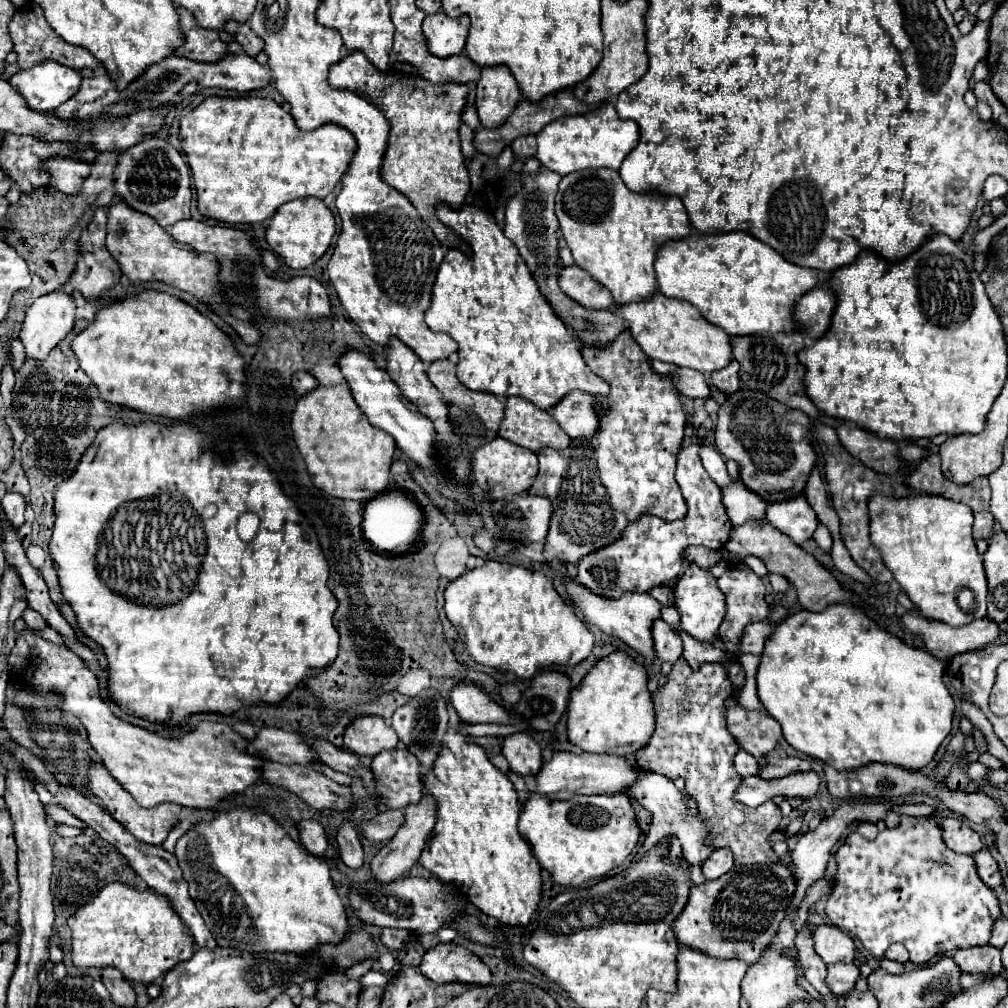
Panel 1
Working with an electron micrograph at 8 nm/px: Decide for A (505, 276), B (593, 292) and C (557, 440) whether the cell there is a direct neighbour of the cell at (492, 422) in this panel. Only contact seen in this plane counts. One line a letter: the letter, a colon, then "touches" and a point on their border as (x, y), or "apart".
A: touches (473, 389)
B: apart
C: touches (502, 416)

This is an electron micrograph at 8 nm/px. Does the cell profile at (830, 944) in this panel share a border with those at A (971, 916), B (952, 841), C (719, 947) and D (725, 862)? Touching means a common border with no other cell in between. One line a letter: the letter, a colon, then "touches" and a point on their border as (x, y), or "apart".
A: touches (843, 932)
B: apart
C: apart
D: apart

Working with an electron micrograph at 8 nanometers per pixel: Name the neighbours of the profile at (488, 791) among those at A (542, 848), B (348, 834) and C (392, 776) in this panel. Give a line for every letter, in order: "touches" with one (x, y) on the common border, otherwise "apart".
A: touches (528, 843)
B: apart
C: touches (421, 782)

